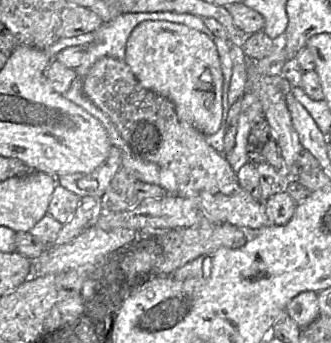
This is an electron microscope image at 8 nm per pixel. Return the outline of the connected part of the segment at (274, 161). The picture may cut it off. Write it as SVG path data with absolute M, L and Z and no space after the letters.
M261 118L253 124L246 149L249 162L267 163L278 171L285 170L285 161L265 118Z

